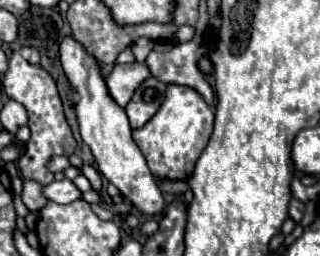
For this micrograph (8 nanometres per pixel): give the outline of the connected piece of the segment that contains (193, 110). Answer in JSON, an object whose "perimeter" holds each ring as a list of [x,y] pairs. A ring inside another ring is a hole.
{"perimeter":[[[167,85],[165,101],[161,109],[143,125],[143,129],[133,131],[133,139],[143,151],[151,173],[159,179],[189,179],[195,161],[207,147],[213,131],[213,109],[203,101],[203,97],[183,85]]]}

